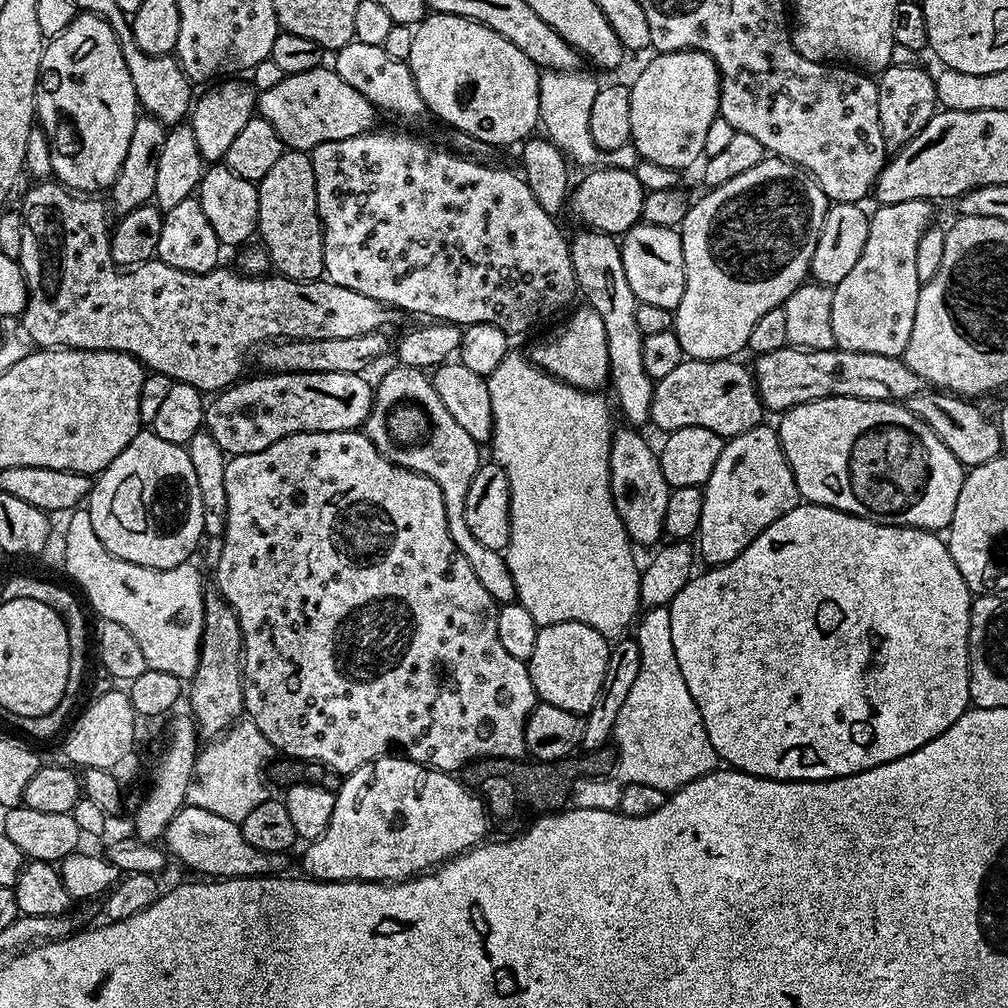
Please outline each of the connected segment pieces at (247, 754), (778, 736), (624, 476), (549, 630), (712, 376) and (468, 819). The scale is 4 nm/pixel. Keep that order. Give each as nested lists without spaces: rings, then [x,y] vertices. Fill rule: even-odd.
[[[237,720],[224,735],[207,741],[199,749],[196,773],[188,787],[187,803],[239,824],[246,818],[246,814],[250,814],[250,810],[254,810],[254,806],[269,799],[270,792],[264,789],[264,784],[266,785],[266,769],[273,756],[274,749],[266,734],[262,734],[252,720]]]
[[[801,502],[796,505],[794,510],[782,514],[770,526],[738,554],[738,558],[731,560],[729,564],[718,564],[709,567],[708,572],[697,575],[689,580],[682,590],[672,599],[671,604],[667,605],[670,610],[670,639],[674,642],[674,650],[678,654],[678,670],[682,670],[682,678],[686,678],[686,690],[690,690],[690,698],[698,706],[702,714],[702,722],[706,726],[706,734],[710,734],[710,746],[714,746],[717,757],[724,760],[729,769],[745,772],[751,776],[762,776],[766,780],[836,780],[840,776],[853,776],[862,770],[870,770],[874,766],[882,766],[891,760],[902,758],[938,738],[964,712],[968,711],[970,701],[968,699],[968,623],[970,622],[970,610],[972,609],[973,593],[969,592],[962,574],[958,574],[958,566],[954,566],[954,558],[950,558],[948,545],[943,539],[939,540],[936,532],[927,532],[925,528],[899,528],[893,524],[878,524],[874,520],[863,520],[860,516],[851,516],[848,512],[840,512],[836,508],[827,508],[821,504],[809,504]],[[832,612],[840,612],[836,616],[836,637],[832,637]]]
[[[624,426],[621,432],[619,429],[613,435],[610,446],[610,490],[618,518],[622,518],[622,526],[628,531],[629,541],[633,545],[655,545],[664,536],[666,502],[670,489],[662,474],[657,449],[651,448],[636,432],[639,431]]]
[[[558,622],[543,625],[534,642],[534,654],[526,661],[537,697],[550,706],[562,706],[562,710],[587,714],[590,706],[594,706],[594,698],[598,698],[602,678],[606,678],[609,647],[609,637],[603,636],[601,632],[582,622]]]
[[[736,358],[727,360],[693,360],[684,359],[674,371],[666,374],[666,378],[655,381],[650,402],[651,427],[661,428],[667,434],[674,430],[682,430],[686,426],[706,426],[706,430],[714,430],[714,434],[731,438],[739,432],[756,428],[766,416],[766,409],[760,402],[756,389],[756,378],[751,367],[748,368]]]
[[[385,754],[343,777],[336,792],[334,814],[330,814],[330,826],[326,826],[326,830],[317,840],[311,841],[305,847],[308,848],[304,852],[304,868],[308,871],[305,873],[313,880],[369,880],[375,884],[410,880],[443,864],[446,860],[451,860],[454,856],[461,856],[470,848],[477,847],[487,837],[484,835],[488,832],[488,820],[490,821],[490,816],[484,807],[484,801],[471,788],[461,783],[455,775],[439,772],[436,768],[429,768],[427,764],[419,764],[400,754]]]

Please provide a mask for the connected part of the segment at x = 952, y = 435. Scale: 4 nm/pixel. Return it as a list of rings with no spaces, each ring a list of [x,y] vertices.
[[[921,390],[908,399],[906,407],[910,414],[922,418],[922,422],[926,422],[926,426],[930,426],[930,430],[942,438],[942,446],[946,446],[946,450],[950,450],[950,454],[954,454],[965,469],[971,470],[996,459],[1005,451],[999,423],[993,417],[991,420],[976,404],[979,403],[951,392]]]

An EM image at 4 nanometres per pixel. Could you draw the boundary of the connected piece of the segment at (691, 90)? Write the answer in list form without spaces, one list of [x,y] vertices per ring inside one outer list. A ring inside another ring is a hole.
[[[690,48],[681,52],[661,52],[653,57],[637,74],[636,81],[630,84],[630,144],[636,149],[639,159],[658,162],[658,166],[685,170],[704,156],[706,130],[710,130],[710,122],[718,119],[720,72],[706,53],[693,52]]]

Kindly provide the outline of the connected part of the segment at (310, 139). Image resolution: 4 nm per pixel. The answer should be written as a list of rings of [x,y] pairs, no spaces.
[[[327,66],[285,76],[282,82],[278,82],[278,86],[259,93],[258,112],[270,122],[270,126],[274,126],[274,130],[278,130],[278,138],[282,138],[285,146],[292,150],[311,150],[320,143],[354,138],[356,135],[371,132],[377,127],[376,116],[378,117],[377,108],[362,94],[358,94],[354,86],[342,82],[335,70]]]

